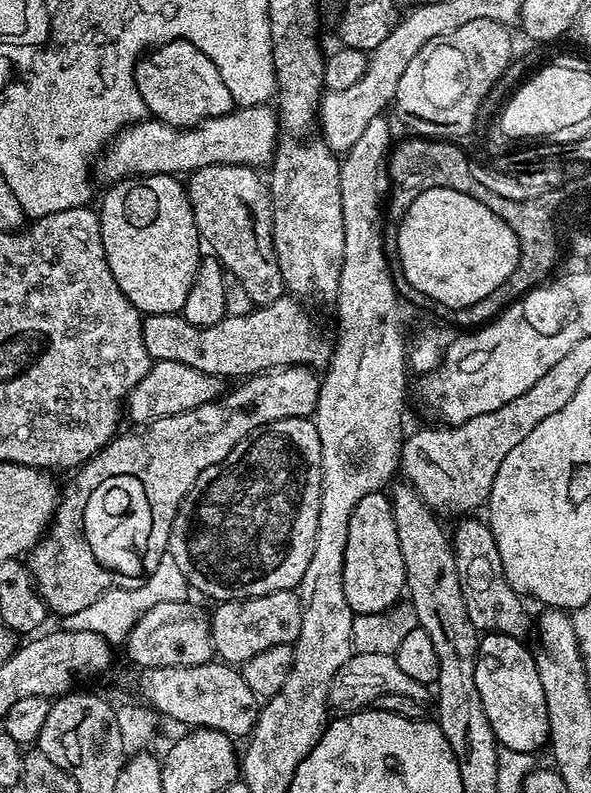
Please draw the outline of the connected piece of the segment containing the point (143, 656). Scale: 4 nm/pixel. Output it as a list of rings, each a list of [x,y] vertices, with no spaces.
[[[183,600],[159,602],[138,618],[126,639],[128,656],[136,663],[137,669],[198,666],[213,659],[212,621],[209,613],[190,603]]]

